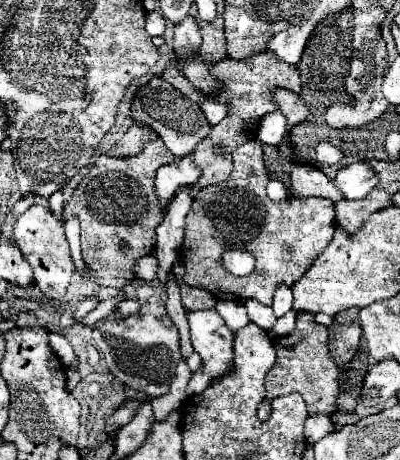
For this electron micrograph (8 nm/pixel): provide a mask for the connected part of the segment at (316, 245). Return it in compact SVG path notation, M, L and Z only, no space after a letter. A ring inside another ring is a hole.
M253 139L235 149L235 169L227 181L203 187L199 191L191 211L185 217L185 239L179 255L187 267L183 277L187 285L207 289L217 299L247 301L251 297L263 305L271 305L275 287L279 283L291 287L305 275L319 253L323 253L335 233L335 205L323 197L299 199L295 195L287 195L283 201L271 201L265 195L267 181L269 177L263 165L263 145ZM219 207L227 209L221 211L221 219L215 217L215 209ZM227 249L243 249L253 253L255 271L247 277L231 275L221 261L221 255Z

